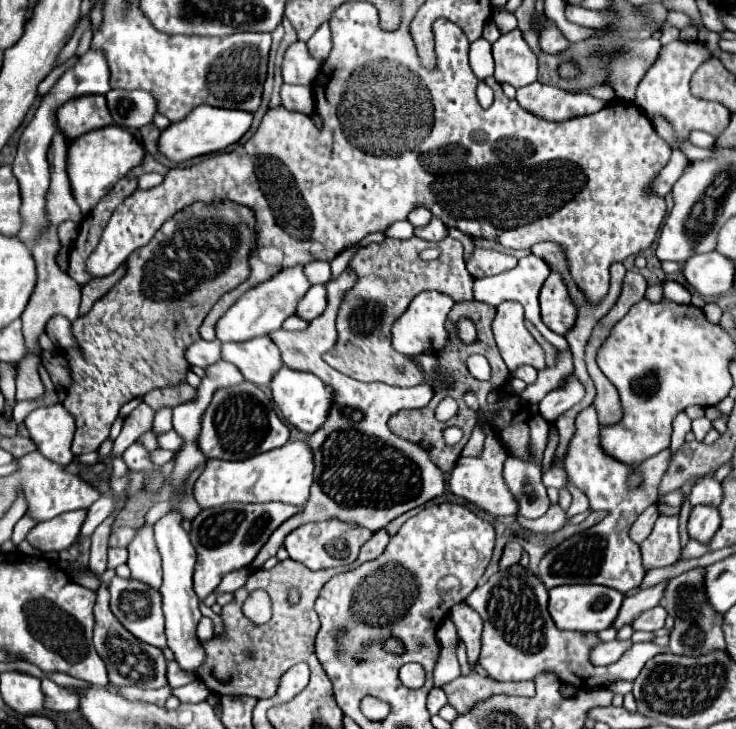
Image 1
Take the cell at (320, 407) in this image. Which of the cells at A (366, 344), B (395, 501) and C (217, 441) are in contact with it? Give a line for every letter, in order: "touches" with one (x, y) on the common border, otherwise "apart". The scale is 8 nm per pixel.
A: apart
B: touches (322, 382)
C: touches (278, 412)

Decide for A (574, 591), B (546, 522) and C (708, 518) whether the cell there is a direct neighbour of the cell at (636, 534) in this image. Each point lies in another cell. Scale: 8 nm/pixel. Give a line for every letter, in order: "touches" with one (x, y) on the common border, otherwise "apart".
A: apart
B: apart
C: apart

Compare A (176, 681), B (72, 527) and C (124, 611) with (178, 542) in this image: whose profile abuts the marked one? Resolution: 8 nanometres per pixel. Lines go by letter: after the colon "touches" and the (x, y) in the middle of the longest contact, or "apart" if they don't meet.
A: touches (184, 670)
B: apart
C: touches (163, 617)

